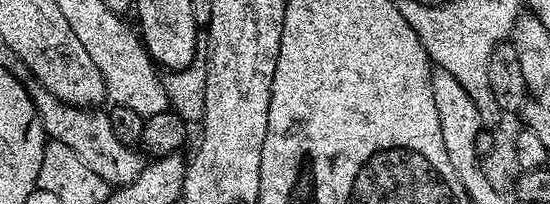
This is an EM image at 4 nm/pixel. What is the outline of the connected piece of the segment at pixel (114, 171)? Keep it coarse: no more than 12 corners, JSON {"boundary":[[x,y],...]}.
{"boundary":[[31,87],[47,137],[111,186],[131,184],[143,157],[112,134],[109,111]]}

